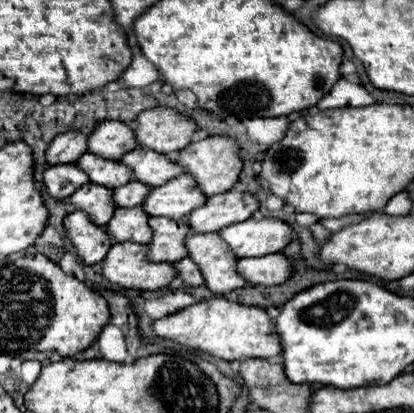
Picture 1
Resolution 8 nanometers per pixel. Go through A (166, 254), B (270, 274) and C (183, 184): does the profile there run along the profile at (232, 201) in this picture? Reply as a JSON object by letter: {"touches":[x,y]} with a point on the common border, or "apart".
{"A":{"touches":[188,225]},"B":"apart","C":{"touches":[196,207]}}

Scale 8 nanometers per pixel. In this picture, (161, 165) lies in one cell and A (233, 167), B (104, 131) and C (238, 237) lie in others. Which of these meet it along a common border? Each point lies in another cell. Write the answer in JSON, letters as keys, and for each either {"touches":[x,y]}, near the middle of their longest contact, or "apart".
{"A":{"touches":[178,165]},"B":{"touches":[126,152]},"C":"apart"}

